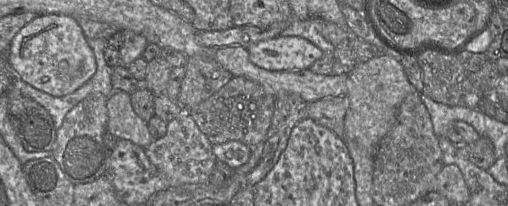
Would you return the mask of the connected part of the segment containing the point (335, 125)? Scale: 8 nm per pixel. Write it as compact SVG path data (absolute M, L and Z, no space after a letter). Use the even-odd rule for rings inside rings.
M346 95L325 97L307 104L306 117L327 127L343 139L347 109L348 99Z

